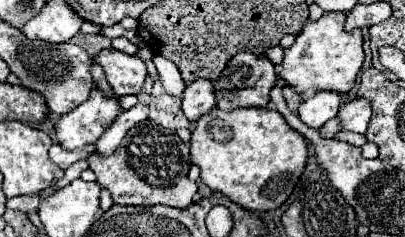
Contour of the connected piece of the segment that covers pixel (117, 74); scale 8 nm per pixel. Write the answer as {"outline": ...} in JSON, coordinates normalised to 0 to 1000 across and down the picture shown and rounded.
{"outline":[[[257,203],[242,236],[232,236],[232,262],[257,287],[262,338],[281,371],[286,405],[346,388],[360,329],[360,270],[341,236],[321,236],[281,203]]]}

